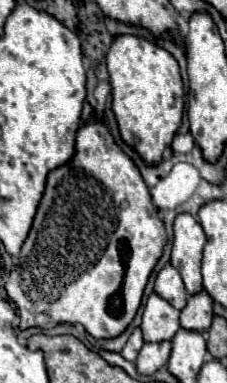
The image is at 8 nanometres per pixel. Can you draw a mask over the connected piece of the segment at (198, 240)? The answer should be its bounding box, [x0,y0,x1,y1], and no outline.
[172,214,206,294]

